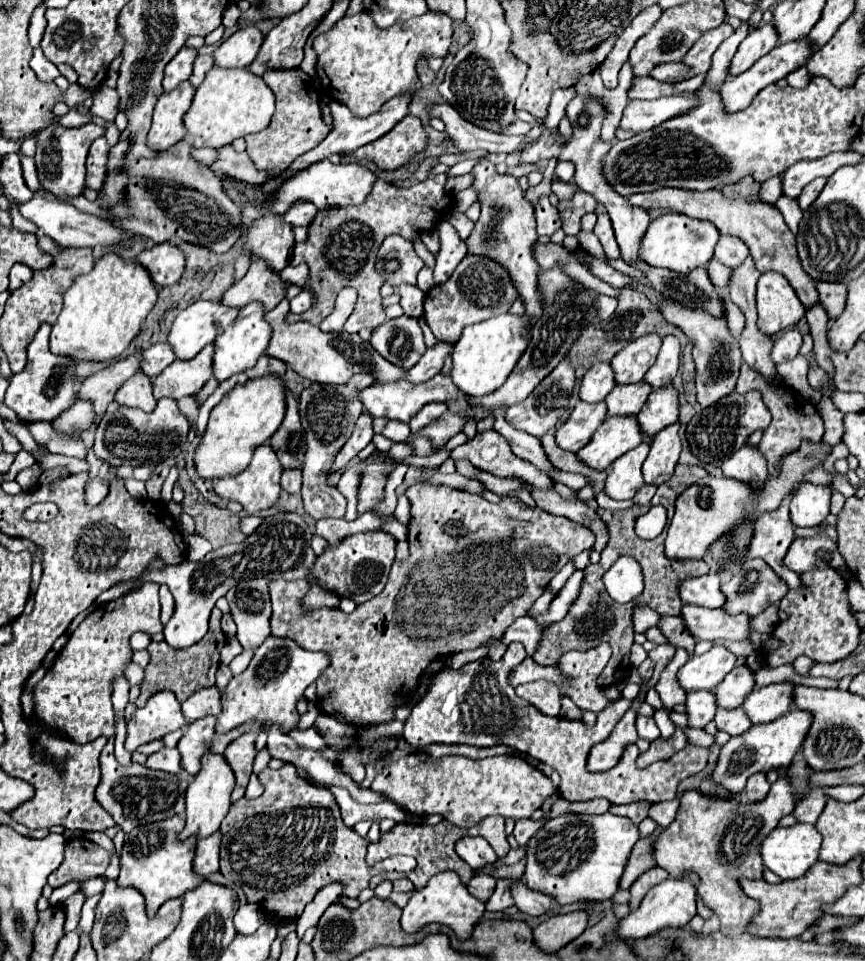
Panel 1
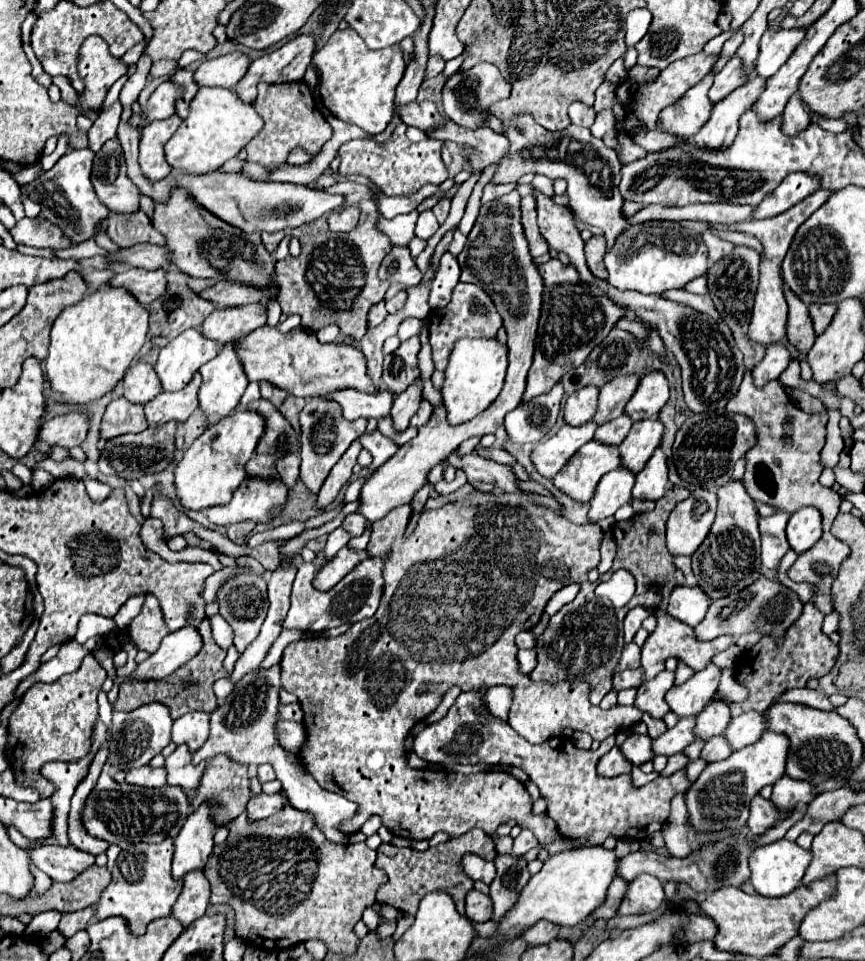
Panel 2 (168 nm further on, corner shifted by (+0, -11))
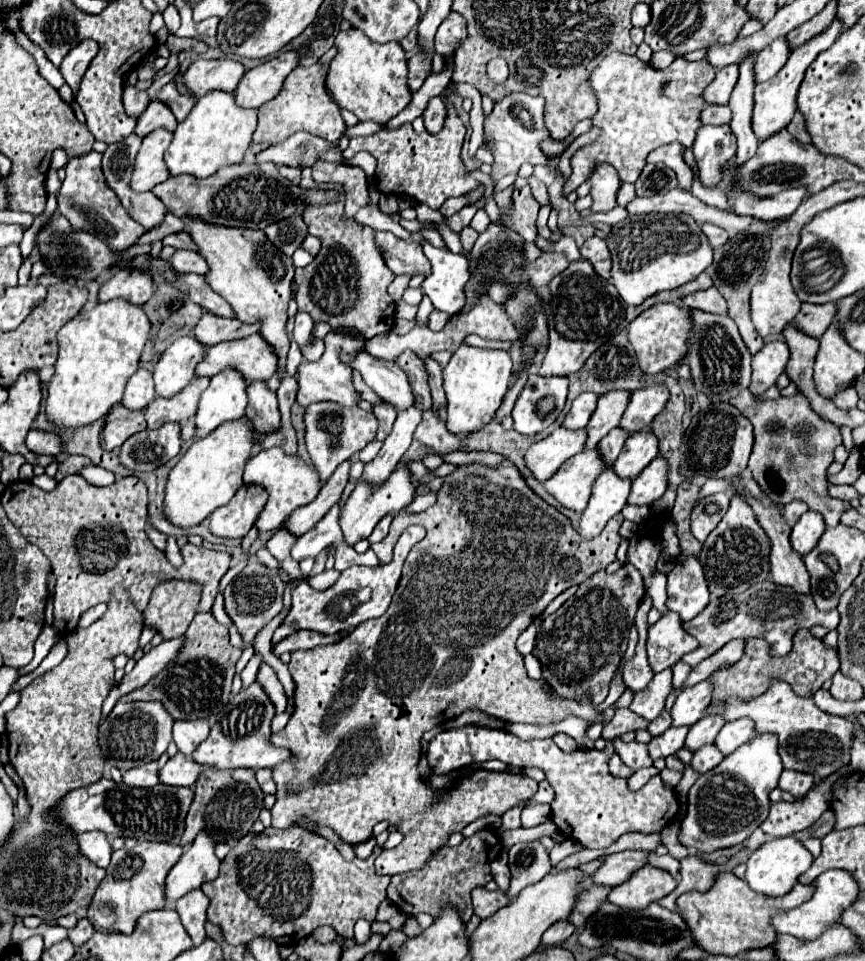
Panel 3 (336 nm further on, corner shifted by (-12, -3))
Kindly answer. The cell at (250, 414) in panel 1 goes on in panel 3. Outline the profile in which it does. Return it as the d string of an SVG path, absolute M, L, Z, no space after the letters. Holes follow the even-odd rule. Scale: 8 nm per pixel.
M240 418L236 422L224 422L216 430L212 430L208 438L198 438L168 476L164 498L166 518L182 528L188 528L200 524L216 508L228 504L236 490L244 486L242 472L250 458L254 442L256 432L252 430L252 422L248 422L246 418Z

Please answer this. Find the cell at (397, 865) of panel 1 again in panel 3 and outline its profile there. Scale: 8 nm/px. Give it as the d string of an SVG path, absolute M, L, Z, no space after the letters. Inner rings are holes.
M290 826L288 830L268 828L268 830L264 830L262 834L254 834L254 832L250 832L248 836L240 838L240 840L232 846L232 850L226 854L226 858L224 858L222 864L220 864L220 874L218 874L218 878L212 880L212 882L204 882L204 886L202 886L204 894L210 898L208 920L214 922L214 924L218 924L218 926L222 928L224 938L226 938L226 942L230 942L230 944L248 944L252 938L258 938L258 936L274 938L274 940L278 940L278 942L284 940L284 938L292 938L292 942L296 942L296 940L308 938L318 926L324 926L324 924L330 924L340 936L344 936L344 938L352 938L352 936L354 936L354 924L356 924L356 920L364 918L364 920L370 920L370 922L372 922L372 920L376 918L378 904L386 898L386 888L388 888L388 884L390 884L390 876L382 876L382 874L376 872L376 868L374 868L374 860L376 860L378 854L380 854L380 848L374 848L374 852L372 852L366 860L362 860L362 858L356 856L356 858L352 858L352 860L348 862L348 860L344 860L342 854L334 848L334 844L330 844L324 836L314 834L314 832L308 832L308 830L300 828L300 826ZM278 832L282 832L282 836L280 836L280 838L276 836L276 838L268 844L268 848L264 848L264 846L262 846L262 838L264 838L264 836L270 836L270 834L278 834Z

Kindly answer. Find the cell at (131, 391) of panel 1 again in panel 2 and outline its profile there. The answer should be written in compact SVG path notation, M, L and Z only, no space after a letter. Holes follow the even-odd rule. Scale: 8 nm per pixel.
M118 398L112 400L106 408L100 424L100 438L110 440L122 434L138 434L146 428L148 424L144 422L144 406L122 402L122 398Z

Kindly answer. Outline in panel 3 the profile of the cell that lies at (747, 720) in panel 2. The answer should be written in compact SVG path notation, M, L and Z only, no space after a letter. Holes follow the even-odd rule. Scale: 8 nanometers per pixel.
M738 718L736 722L728 722L720 734L716 736L716 746L720 748L722 754L732 754L736 748L740 748L742 744L746 744L748 740L752 740L756 736L756 730L752 730L752 722L748 722L748 718Z

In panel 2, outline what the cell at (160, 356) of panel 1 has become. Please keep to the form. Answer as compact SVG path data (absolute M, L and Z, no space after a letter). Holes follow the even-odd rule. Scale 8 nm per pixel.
M144 362L134 364L126 372L122 384L124 384L122 396L132 404L146 404L160 394L160 382L156 382L154 366Z

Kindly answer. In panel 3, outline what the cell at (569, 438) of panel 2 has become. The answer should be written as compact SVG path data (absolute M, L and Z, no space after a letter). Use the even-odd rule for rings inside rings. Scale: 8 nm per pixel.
M556 428L548 438L534 442L526 452L526 464L538 480L548 480L574 454L584 450L586 430Z

